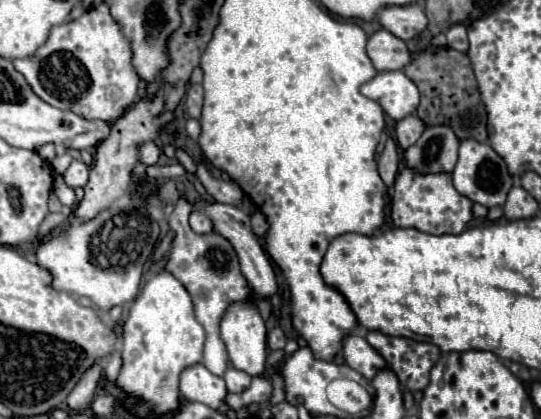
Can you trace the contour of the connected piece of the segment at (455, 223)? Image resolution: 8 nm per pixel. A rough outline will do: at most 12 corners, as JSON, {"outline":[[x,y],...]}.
{"outline":[[402,168],[392,222],[460,234],[472,220],[450,174]]}

